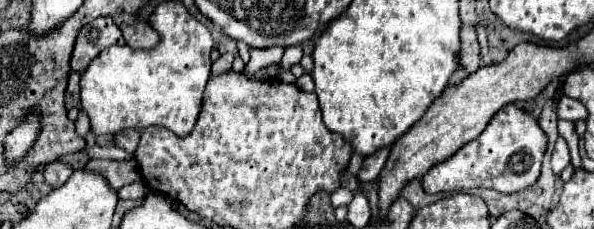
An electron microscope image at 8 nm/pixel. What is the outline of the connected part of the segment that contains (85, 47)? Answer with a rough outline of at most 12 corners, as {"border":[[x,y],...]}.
{"border":[[102,16],[84,26],[70,58],[84,72],[108,46],[124,44],[120,28]]}

